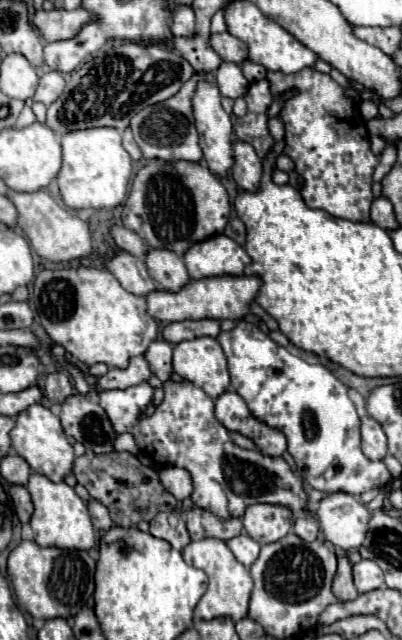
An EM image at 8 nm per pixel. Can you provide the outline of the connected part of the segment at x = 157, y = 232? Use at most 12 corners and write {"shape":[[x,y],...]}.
{"shape":[[206,165],[136,173],[122,225],[182,257],[224,233],[228,193]]}

